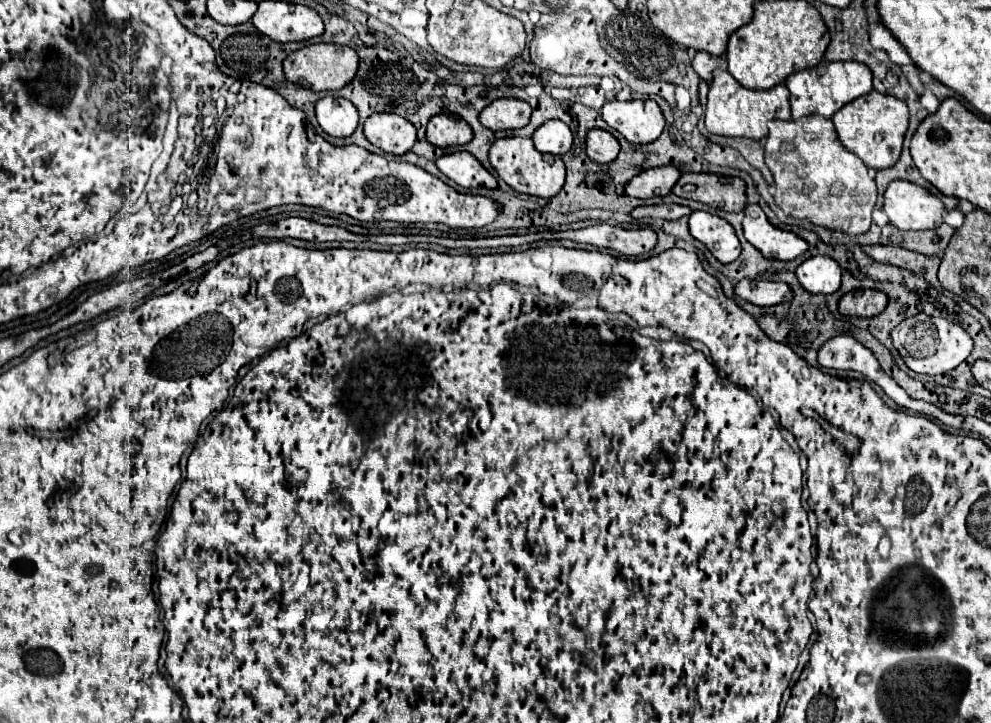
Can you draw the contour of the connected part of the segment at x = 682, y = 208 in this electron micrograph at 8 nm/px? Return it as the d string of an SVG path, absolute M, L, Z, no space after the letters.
M668 203L668 205L640 205L636 207L630 215L634 219L642 219L642 217L654 217L654 219L662 220L678 220L681 217L688 217L692 213L690 207L686 205L676 205L676 203Z

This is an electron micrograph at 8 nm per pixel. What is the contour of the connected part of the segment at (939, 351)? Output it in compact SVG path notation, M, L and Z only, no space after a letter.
M924 313L908 317L898 327L894 327L892 341L894 341L894 347L900 351L902 359L906 361L906 365L914 373L926 373L926 375L952 371L962 361L966 361L966 357L972 353L972 347L974 347L972 337L960 325L942 317L928 317Z

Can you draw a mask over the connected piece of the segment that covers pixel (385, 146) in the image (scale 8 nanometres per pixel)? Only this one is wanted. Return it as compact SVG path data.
M394 113L370 115L364 123L364 135L374 147L398 157L408 153L416 143L414 125Z

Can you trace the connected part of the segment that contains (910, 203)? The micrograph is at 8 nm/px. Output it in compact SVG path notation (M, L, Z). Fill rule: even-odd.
M894 181L884 193L884 213L896 229L936 229L942 225L942 201L910 181Z

